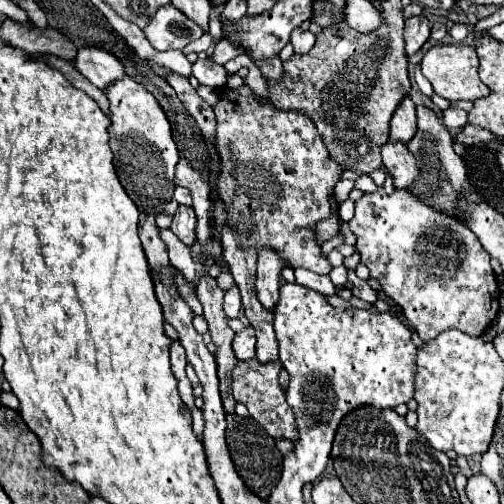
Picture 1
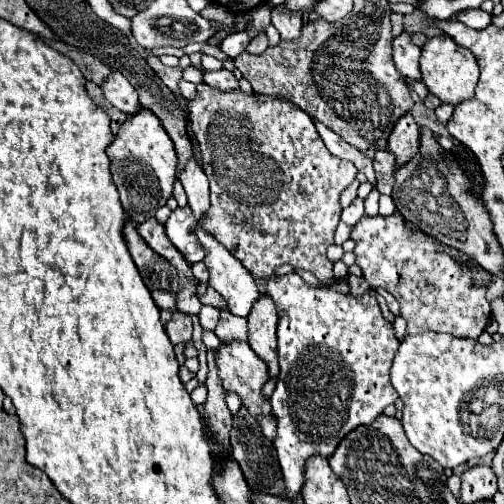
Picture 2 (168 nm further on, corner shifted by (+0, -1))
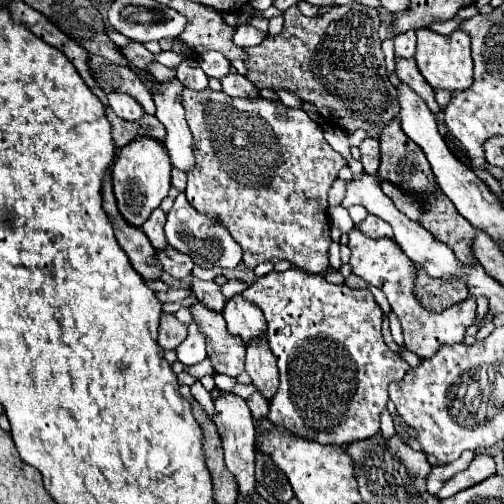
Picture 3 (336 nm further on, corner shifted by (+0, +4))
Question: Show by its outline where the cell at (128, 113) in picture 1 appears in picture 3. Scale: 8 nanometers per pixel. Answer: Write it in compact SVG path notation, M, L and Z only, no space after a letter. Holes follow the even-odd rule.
M139 138L121 148L113 166L113 194L121 216L141 228L149 214L161 204L171 188L171 160L165 146L153 138Z

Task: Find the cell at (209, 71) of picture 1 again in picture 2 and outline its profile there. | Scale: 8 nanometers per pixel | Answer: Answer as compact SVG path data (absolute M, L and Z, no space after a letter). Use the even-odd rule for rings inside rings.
M227 69L205 71L205 73L203 73L203 83L211 85L211 87L217 87L217 89L221 89L221 91L231 91L231 89L237 89L237 87L239 87L237 79L235 79L233 73L229 73Z

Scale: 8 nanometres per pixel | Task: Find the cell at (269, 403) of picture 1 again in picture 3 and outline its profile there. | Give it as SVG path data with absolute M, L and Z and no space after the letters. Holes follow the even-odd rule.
M203 302L189 306L193 320L201 326L201 334L207 342L207 356L213 362L215 372L237 376L245 368L245 346L237 336L231 336L221 314L209 310Z

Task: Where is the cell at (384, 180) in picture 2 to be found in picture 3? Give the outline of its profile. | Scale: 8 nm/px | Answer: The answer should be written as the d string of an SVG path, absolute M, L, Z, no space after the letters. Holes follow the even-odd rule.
M365 138L359 144L359 152L361 152L361 164L365 172L375 176L379 168L379 142L375 138Z

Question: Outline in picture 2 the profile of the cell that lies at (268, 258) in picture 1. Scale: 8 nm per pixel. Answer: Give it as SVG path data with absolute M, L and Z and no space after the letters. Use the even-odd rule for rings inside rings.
M261 295L261 299L253 305L249 321L249 345L253 351L267 363L269 375L277 377L279 363L277 363L277 309L269 295Z

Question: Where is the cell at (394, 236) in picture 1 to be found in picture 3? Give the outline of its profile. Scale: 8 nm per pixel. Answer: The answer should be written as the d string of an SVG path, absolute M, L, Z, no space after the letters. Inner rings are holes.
M351 230L349 232L349 244L351 248L351 272L359 278L363 278L365 282L369 282L371 286L377 286L389 300L393 314L399 318L401 326L403 326L403 336L407 342L407 348L411 352L415 352L421 358L429 358L433 354L437 354L437 350L443 344L455 344L455 342L463 342L463 332L467 326L473 324L475 320L475 298L467 298L461 304L455 304L447 310L443 310L441 314L429 312L427 308L423 308L415 294L413 294L413 262L401 252L401 248L397 246L395 240L391 238L379 238L379 240L371 240L365 234Z

